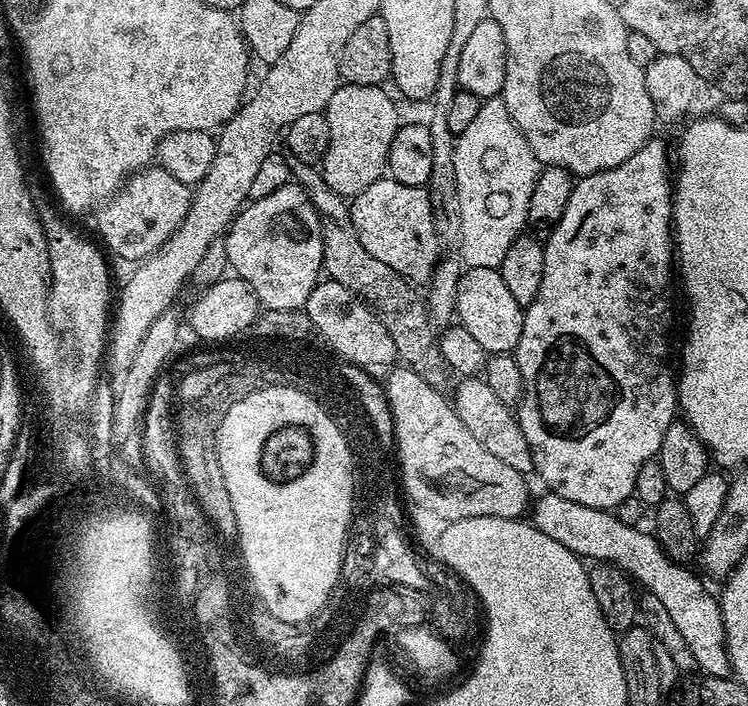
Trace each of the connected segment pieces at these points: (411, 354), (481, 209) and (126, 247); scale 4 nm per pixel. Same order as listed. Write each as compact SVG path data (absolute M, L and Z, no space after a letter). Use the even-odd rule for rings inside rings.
M292 160L290 172L299 183L308 189L308 195L311 196L316 204L316 209L320 212L320 222L324 226L323 271L326 273L327 279L346 286L346 290L350 290L359 300L363 300L368 305L368 308L378 318L378 322L382 322L382 326L386 326L386 330L390 330L390 338L394 338L396 355L407 367L412 368L420 376L424 376L426 382L435 386L442 385L446 368L440 356L438 332L428 321L427 306L421 293L417 291L411 280L406 279L402 274L398 274L398 270L386 266L380 259L373 258L366 251L366 246L362 246L362 241L358 238L358 230L354 230L354 222L350 218L349 201L338 195L334 190L330 190L330 186L326 186L324 173L317 165Z
M503 95L483 101L470 126L456 136L454 150L460 203L458 255L468 268L499 268L506 250L510 250L528 224L530 196L534 194L541 167L534 150L530 150L530 142L514 126Z
M159 166L133 172L123 187L103 201L102 207L95 213L96 228L104 239L103 247L124 260L139 262L146 259L178 230L192 205L192 193L189 185L178 182L174 174Z

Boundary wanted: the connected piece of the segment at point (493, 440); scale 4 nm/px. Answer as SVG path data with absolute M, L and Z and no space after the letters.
M479 375L461 379L459 382L461 384L456 388L454 407L466 430L469 430L490 454L497 455L502 462L519 473L529 475L534 470L533 458L525 435L521 432L521 426L509 405L504 404L502 398L498 398L498 394L494 394L494 390L490 390L488 383Z

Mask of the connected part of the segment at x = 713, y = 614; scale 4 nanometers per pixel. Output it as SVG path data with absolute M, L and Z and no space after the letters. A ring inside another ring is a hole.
M545 491L543 495L531 501L532 527L546 534L546 538L554 538L554 542L566 546L566 550L570 550L576 556L592 562L607 562L621 568L645 593L662 602L663 608L670 614L671 621L675 623L675 628L690 646L696 668L704 671L705 677L724 678L731 673L732 663L728 657L726 630L719 599L714 592L712 596L711 590L688 569L688 566L671 560L651 531L643 532L642 529L619 520L611 511L582 506L549 491Z

